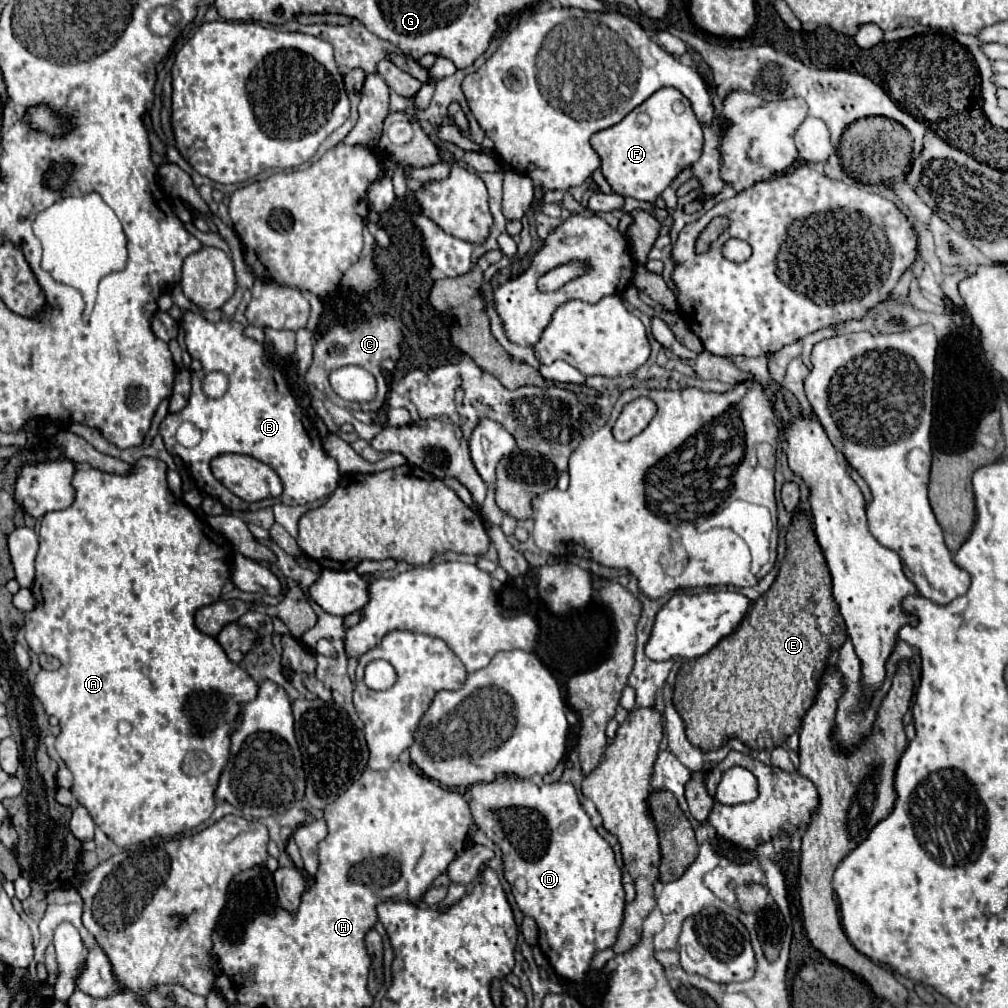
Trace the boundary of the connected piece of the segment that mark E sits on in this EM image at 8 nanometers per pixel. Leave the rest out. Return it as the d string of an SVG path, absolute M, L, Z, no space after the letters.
M796 512L786 534L786 558L770 590L752 602L730 640L722 638L710 652L682 664L676 674L674 706L686 724L688 740L710 750L736 736L758 748L758 736L768 734L774 746L782 746L800 728L832 654L846 638L812 522L808 514Z

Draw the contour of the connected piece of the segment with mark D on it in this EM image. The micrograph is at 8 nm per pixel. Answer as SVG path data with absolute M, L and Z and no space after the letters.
M510 776L492 784L474 784L466 788L464 798L470 802L478 828L502 850L504 878L512 886L514 900L522 914L536 922L538 946L548 964L560 978L584 982L592 958L616 942L624 916L624 886L614 850L592 826L590 816L578 800L578 790L568 782L534 784L532 780Z

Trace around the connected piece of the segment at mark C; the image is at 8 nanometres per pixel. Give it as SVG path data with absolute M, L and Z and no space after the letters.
M374 316L362 324L358 324L354 330L348 330L346 326L342 324L334 324L316 344L314 344L314 360L312 360L312 366L308 368L306 372L306 382L314 388L318 388L320 392L324 392L334 404L338 406L344 406L344 408L350 408L350 410L364 410L366 406L362 406L360 402L346 402L342 400L340 396L336 396L336 392L330 388L330 382L328 382L328 372L340 368L340 366L362 366L366 370L370 370L374 376L376 376L376 382L378 382L378 394L376 394L376 400L372 400L372 404L368 404L368 410L372 412L378 412L384 404L386 404L386 398L388 398L388 382L382 374L382 362L386 358L390 360L398 360L402 354L402 322L392 318L392 316Z

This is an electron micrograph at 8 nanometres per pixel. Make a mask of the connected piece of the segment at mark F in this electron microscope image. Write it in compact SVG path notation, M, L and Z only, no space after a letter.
M660 88L622 122L596 132L590 138L590 144L598 152L602 172L616 194L632 196L668 210L660 194L684 168L698 162L704 136L690 100L676 88Z

